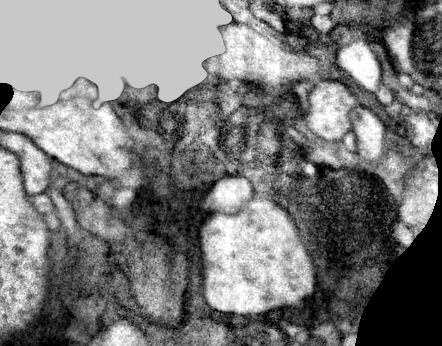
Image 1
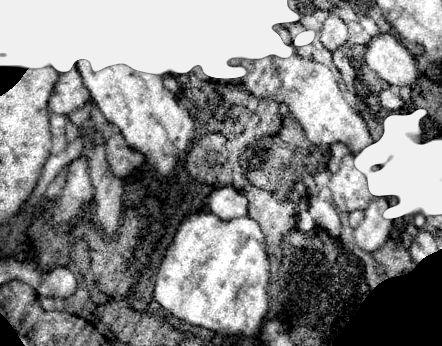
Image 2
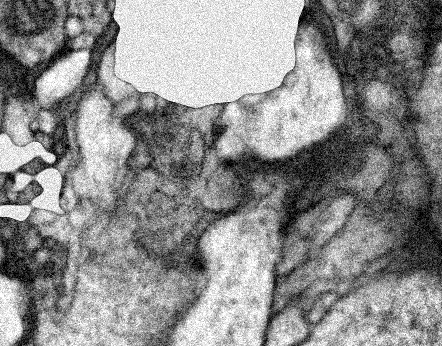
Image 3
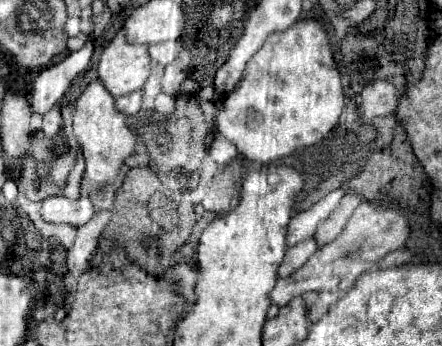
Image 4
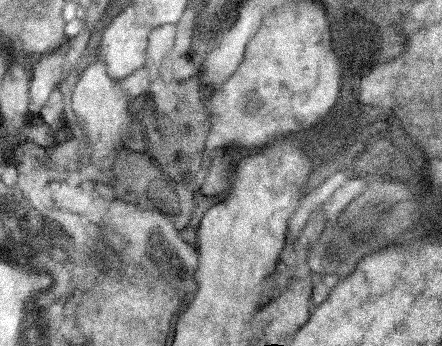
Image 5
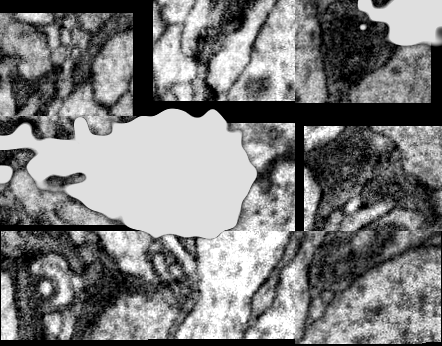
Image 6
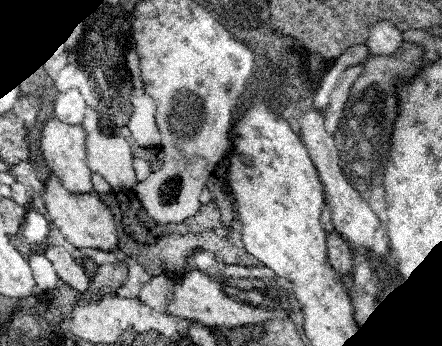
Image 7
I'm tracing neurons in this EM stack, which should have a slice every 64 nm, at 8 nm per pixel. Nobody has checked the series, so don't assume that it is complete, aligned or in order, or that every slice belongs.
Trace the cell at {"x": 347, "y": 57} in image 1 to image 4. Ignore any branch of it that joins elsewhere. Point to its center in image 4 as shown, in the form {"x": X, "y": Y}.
{"x": 52, "y": 85}

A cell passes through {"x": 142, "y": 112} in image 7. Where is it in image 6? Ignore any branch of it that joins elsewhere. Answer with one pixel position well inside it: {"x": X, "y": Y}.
{"x": 224, "y": 67}

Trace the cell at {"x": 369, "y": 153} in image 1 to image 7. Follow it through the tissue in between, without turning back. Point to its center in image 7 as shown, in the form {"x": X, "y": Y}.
{"x": 70, "y": 108}

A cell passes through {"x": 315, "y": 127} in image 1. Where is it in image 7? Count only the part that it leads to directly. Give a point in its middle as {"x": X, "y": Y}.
{"x": 64, "y": 147}

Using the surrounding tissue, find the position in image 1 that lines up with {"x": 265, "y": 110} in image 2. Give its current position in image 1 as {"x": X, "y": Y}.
{"x": 219, "y": 91}

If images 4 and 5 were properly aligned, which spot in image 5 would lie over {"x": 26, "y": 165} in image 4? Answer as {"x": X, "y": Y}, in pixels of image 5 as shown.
{"x": 26, "y": 151}

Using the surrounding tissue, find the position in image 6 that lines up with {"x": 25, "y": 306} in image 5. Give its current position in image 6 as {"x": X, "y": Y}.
{"x": 24, "y": 314}

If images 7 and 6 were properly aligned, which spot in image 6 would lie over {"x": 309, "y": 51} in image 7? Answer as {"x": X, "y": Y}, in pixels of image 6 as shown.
{"x": 389, "y": 159}

